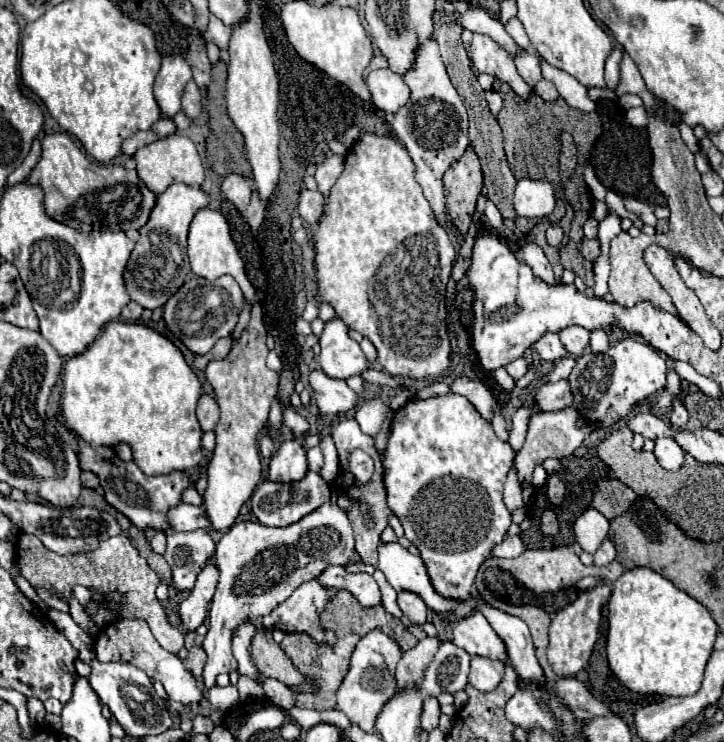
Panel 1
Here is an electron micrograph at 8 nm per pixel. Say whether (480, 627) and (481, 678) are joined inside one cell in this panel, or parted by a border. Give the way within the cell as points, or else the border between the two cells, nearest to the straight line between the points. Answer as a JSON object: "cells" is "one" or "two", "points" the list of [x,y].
{"cells":"two","points":[[473,657],[483,656],[484,658],[489,658],[495,661],[503,662],[506,666]]}

